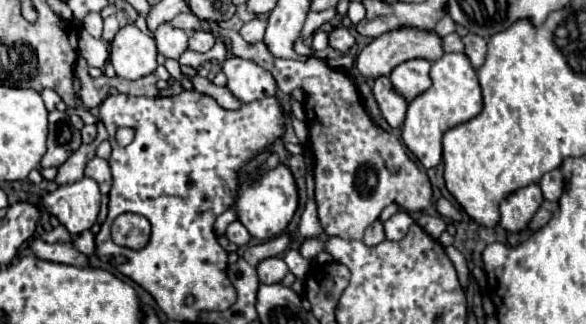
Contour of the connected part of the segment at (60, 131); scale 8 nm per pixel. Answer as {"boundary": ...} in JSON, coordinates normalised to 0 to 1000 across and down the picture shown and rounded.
{"boundary":[[[108,343],[84,349],[84,423],[80,423],[80,472],[70,497],[70,515],[101,515],[108,509],[135,454],[138,454],[138,404],[128,398],[118,361]]]}

